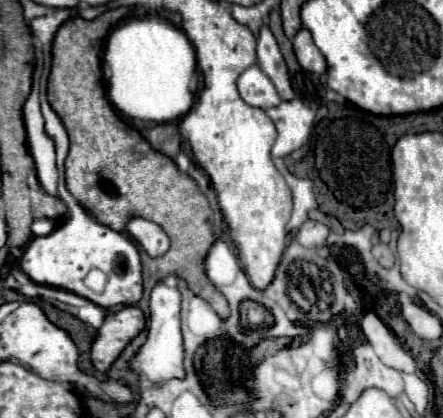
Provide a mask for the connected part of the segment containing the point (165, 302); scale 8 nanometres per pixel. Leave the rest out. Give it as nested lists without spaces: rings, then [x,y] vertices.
[[[157,283],[151,291],[151,315],[149,315],[149,335],[145,345],[135,355],[131,369],[135,369],[145,379],[159,383],[161,379],[183,377],[183,339],[181,339],[181,323],[179,323],[179,307],[181,293],[177,287],[167,283]]]

